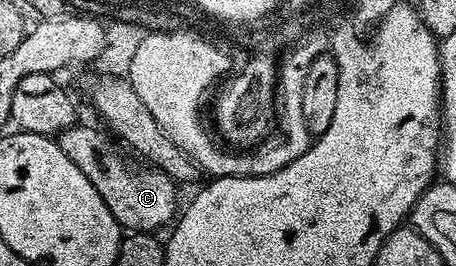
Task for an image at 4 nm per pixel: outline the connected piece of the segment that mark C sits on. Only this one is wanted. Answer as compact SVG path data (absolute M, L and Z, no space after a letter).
M83 122L59 133L57 143L65 158L69 158L69 162L93 182L97 194L101 194L101 202L109 206L109 214L113 214L120 229L155 234L160 231L158 228L166 229L176 219L181 208L180 189L160 168L138 168L130 164L97 129Z

